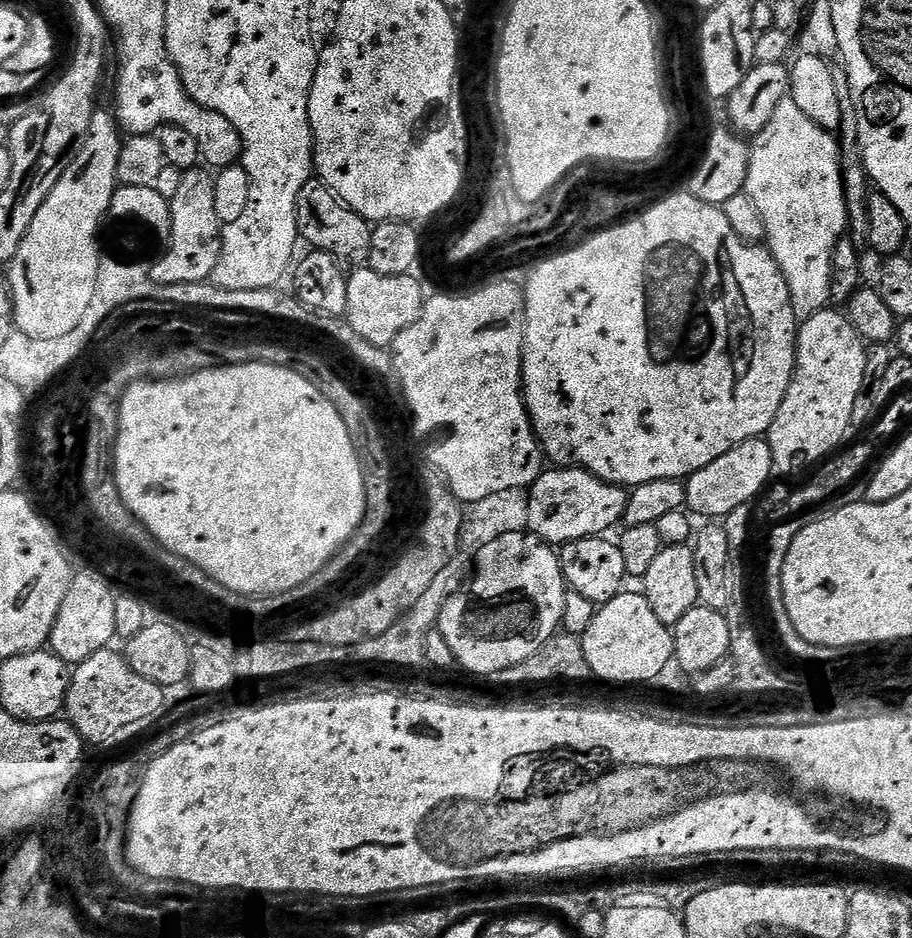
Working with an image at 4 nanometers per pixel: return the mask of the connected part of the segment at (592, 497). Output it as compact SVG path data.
M549 467L540 473L528 495L527 527L553 546L563 546L588 537L603 537L624 520L630 496L619 484L607 484L586 468Z

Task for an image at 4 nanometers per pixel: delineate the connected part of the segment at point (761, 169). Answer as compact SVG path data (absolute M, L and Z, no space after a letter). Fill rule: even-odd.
M794 98L784 99L778 103L773 117L770 118L762 131L754 136L750 144L750 166L748 167L748 177L744 183L744 192L751 198L756 208L763 216L762 228L768 231L767 247L770 249L773 258L780 265L782 274L788 283L788 289L792 295L792 309L798 320L805 320L815 313L825 311L829 307L832 300L832 255L836 249L836 244L845 235L844 227L848 224L848 216L852 219L851 235L856 238L867 237L868 234L868 198L870 195L870 181L867 172L864 170L863 163L848 164L844 168L844 176L840 173L840 148L836 145L837 137L833 133L828 132L822 126L818 126L810 118L806 118L806 114L802 114L802 110L798 110L798 102Z

